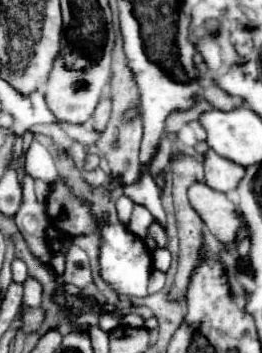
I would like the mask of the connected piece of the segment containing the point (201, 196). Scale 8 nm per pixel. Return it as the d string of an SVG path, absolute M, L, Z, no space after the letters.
M193 184L189 188L189 200L195 212L203 218L209 232L227 248L237 248L237 232L241 228L239 212L233 202L221 192L213 192L207 184Z

